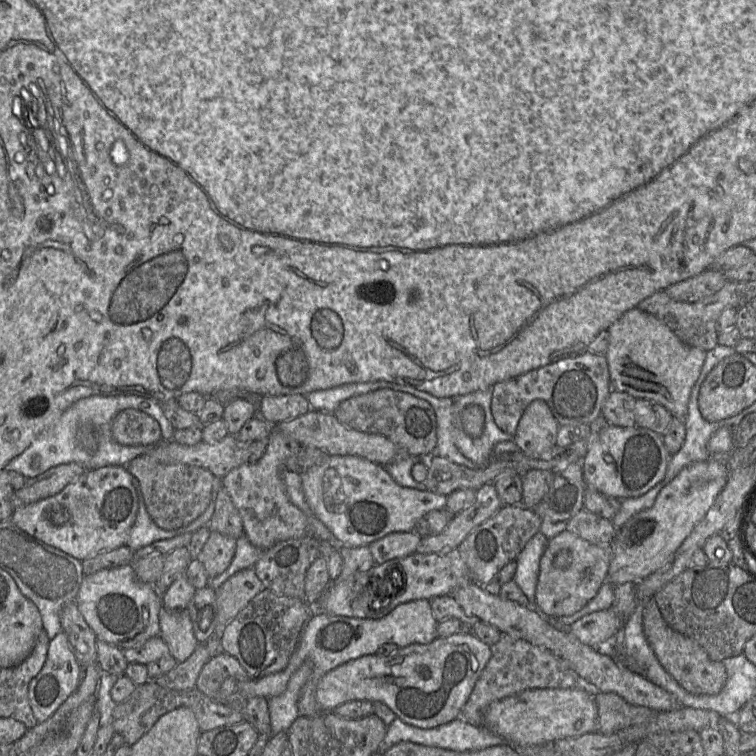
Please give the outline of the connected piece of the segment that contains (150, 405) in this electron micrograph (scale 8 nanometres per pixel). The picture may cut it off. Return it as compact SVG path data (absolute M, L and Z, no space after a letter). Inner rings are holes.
M116 394L116 395L93 395L82 398L69 406L60 417L47 429L45 429L20 455L12 459L5 466L6 471L16 471L22 474L26 479L34 478L48 469L60 464L78 463L86 468L86 470L97 469L90 462L92 451L84 449L78 441L78 432L81 426L91 424L95 428L105 423L111 423L113 418L122 410L136 409L153 417L160 425L162 441L172 440L174 428L166 418L161 403L133 394ZM33 456L40 457L40 465L37 468L30 466Z

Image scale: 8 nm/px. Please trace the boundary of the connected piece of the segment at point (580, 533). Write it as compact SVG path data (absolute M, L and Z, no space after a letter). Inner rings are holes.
M584 508L567 520L565 530L598 546L610 546L616 533L612 521Z

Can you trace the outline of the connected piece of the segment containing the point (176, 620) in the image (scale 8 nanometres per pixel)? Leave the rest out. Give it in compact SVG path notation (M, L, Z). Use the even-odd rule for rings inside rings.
M162 607L159 621L160 636L167 643L170 654L178 663L184 662L199 645L188 609L168 611Z

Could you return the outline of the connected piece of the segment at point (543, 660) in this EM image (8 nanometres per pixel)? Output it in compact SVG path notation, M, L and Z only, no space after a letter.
M501 634L499 640L491 645L491 657L463 705L461 717L470 724L483 725L485 711L494 701L528 689L569 687L584 688L584 681L566 661L555 657L545 648L508 634Z

